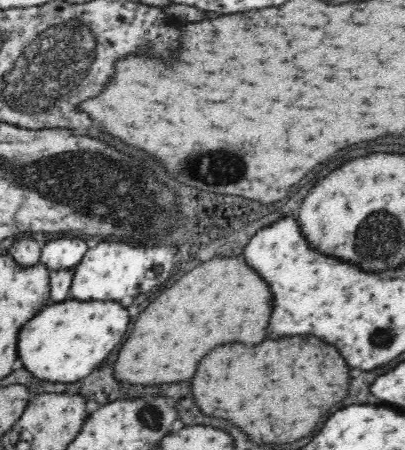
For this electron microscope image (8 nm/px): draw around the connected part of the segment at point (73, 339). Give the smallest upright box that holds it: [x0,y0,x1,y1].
[18,297,130,383]

